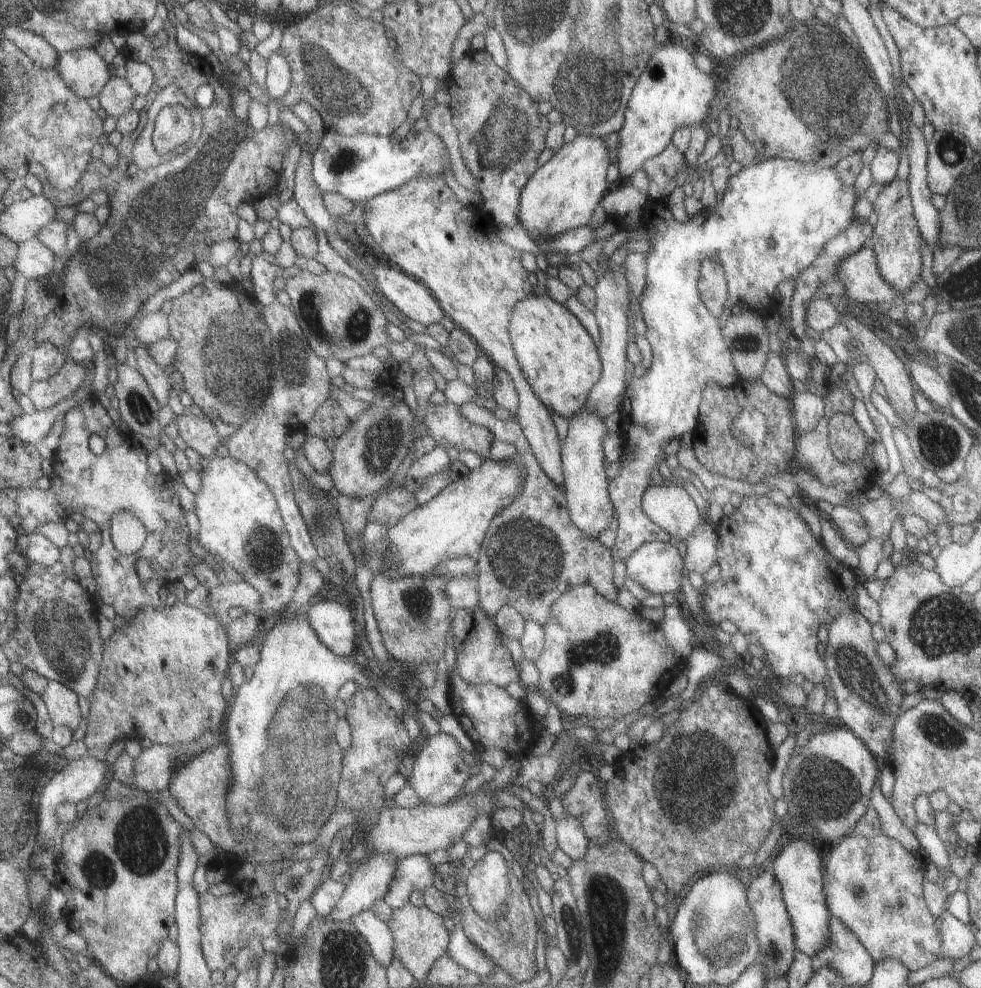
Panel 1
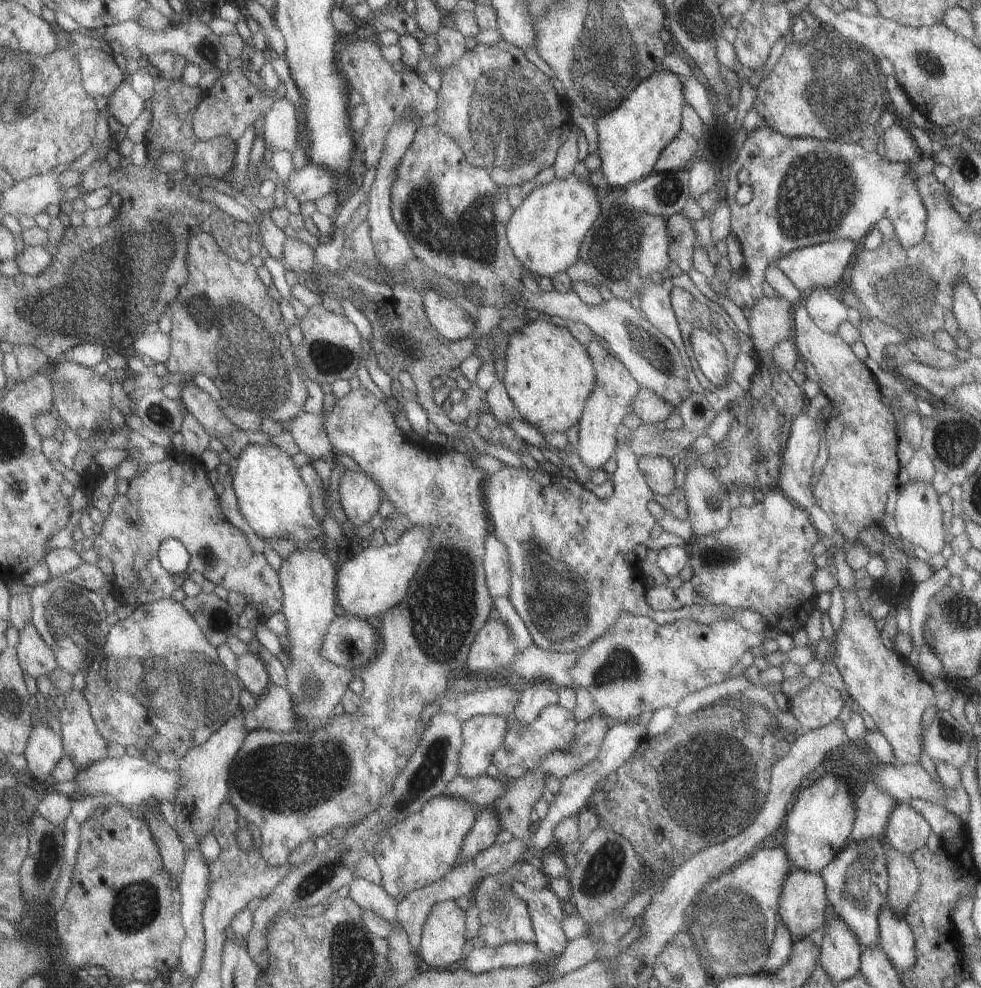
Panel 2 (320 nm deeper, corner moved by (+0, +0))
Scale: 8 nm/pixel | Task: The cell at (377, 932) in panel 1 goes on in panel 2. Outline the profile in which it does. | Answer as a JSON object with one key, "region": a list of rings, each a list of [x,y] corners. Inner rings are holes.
{"region":[[[354,878],[350,883],[350,897],[359,907],[364,910],[371,910],[387,920],[398,919],[399,901],[389,896],[381,885],[372,884],[363,879]]]}

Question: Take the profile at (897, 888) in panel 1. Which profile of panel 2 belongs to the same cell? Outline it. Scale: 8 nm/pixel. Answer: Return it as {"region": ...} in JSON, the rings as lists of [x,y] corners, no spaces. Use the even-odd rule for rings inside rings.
{"region":[[[884,841],[881,843],[883,856],[885,856],[885,872],[887,872],[885,904],[895,916],[902,916],[911,902],[913,894],[919,888],[917,870],[907,854],[893,850]]]}

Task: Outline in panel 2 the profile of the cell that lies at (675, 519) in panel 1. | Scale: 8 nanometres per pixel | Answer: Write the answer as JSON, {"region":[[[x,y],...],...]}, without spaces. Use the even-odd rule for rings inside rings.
{"region":[[[657,455],[639,457],[637,469],[653,495],[669,495],[675,489],[674,468],[669,459]]]}

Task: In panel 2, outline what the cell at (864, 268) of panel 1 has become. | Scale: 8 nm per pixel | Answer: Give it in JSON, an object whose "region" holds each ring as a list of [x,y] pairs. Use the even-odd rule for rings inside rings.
{"region":[[[831,238],[815,245],[793,250],[783,258],[775,260],[777,267],[798,291],[823,288],[827,290],[841,280],[847,280],[847,264],[851,256],[857,253],[860,243],[848,239]]]}

